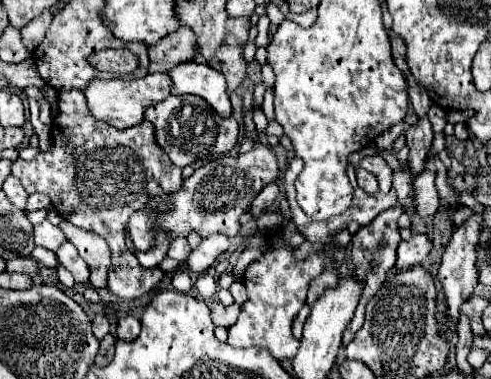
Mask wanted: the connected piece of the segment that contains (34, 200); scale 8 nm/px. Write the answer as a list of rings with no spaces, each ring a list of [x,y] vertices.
[[[29,194],[29,200],[27,200],[27,212],[33,212],[33,210],[49,210],[51,208],[51,202],[45,194]]]

